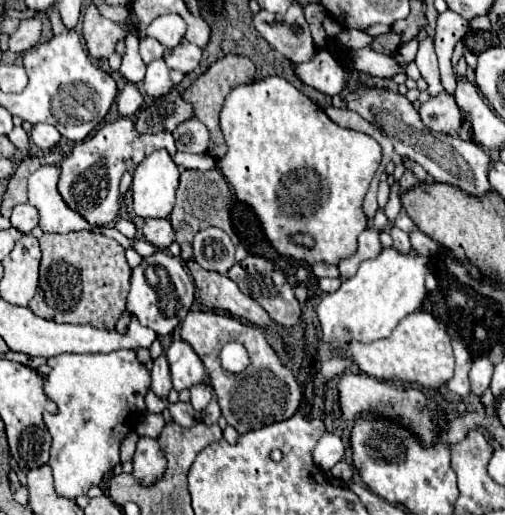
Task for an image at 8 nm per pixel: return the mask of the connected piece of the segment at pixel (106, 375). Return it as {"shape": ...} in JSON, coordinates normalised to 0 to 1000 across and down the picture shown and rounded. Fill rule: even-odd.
{"shape":[[[232,682],[232,685],[176,685],[176,689],[113,689],[97,693],[93,709],[101,713],[97,728],[89,732],[85,759],[89,767],[113,783],[117,802],[89,810],[89,825],[105,849],[101,860],[101,891],[97,907],[105,911],[109,953],[121,965],[149,969],[168,961],[184,942],[196,942],[204,922],[216,918],[236,899],[236,868],[248,845],[267,833],[275,821],[275,806],[287,802],[287,767],[299,748],[299,732],[287,709],[271,701],[263,682]]]}

